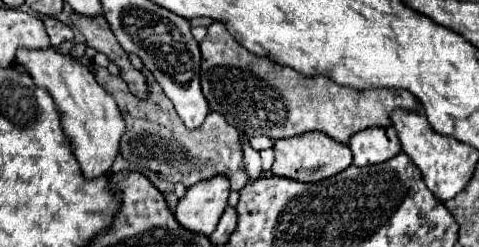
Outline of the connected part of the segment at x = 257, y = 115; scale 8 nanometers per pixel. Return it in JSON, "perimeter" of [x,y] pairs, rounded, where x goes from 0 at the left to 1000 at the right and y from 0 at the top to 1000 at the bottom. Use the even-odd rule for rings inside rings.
{"perimeter":[[[445,85],[432,109],[432,150],[415,174],[420,198],[420,360],[436,417],[436,433],[470,474],[478,506],[499,522],[503,538],[520,547],[557,547],[566,563],[591,563],[591,555],[616,555],[641,530],[674,530],[687,555],[695,555],[708,579],[724,579],[729,555],[754,522],[766,514],[795,514],[812,506],[812,425],[804,417],[804,385],[791,377],[816,377],[816,385],[841,385],[833,360],[775,360],[775,368],[741,368],[729,352],[712,352],[699,328],[678,320],[678,304],[653,304],[637,312],[620,296],[616,279],[603,279],[599,263],[578,263],[562,239],[537,231],[520,215],[507,182],[499,182],[470,101],[457,85]]]}

